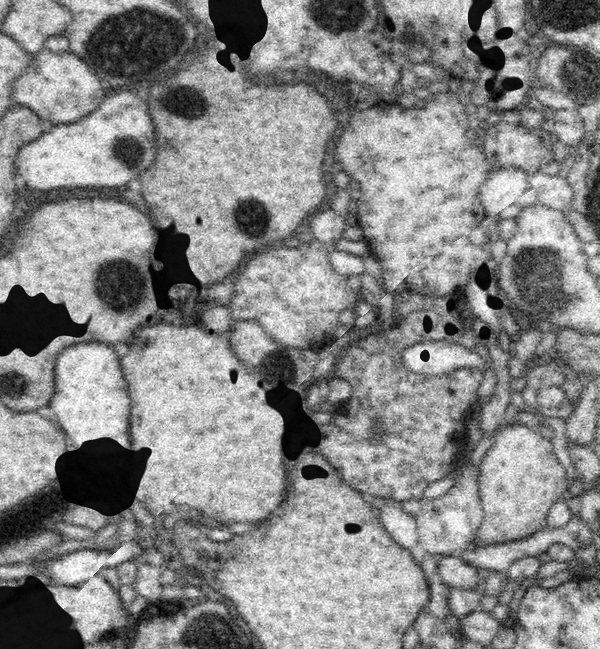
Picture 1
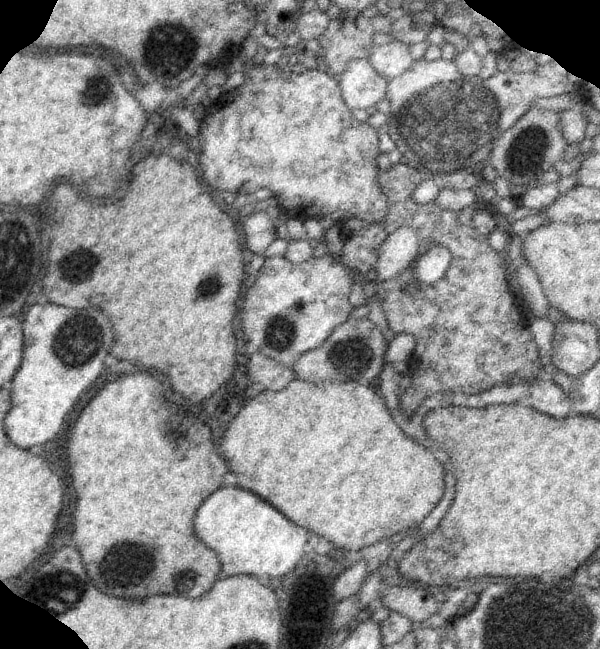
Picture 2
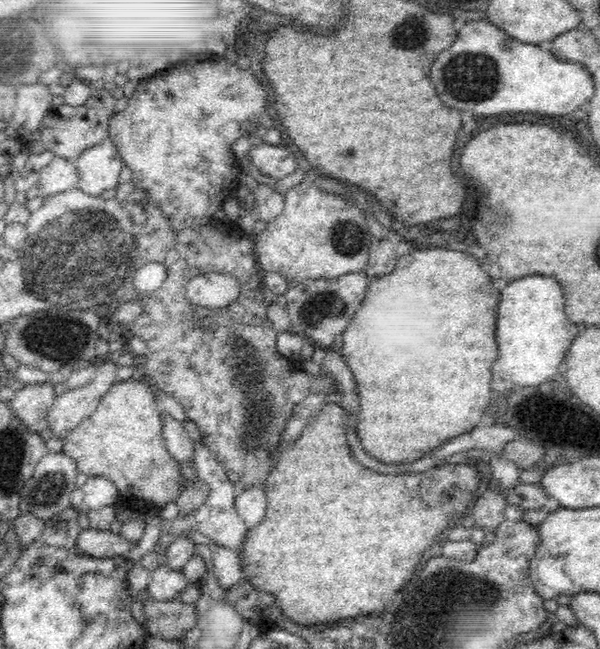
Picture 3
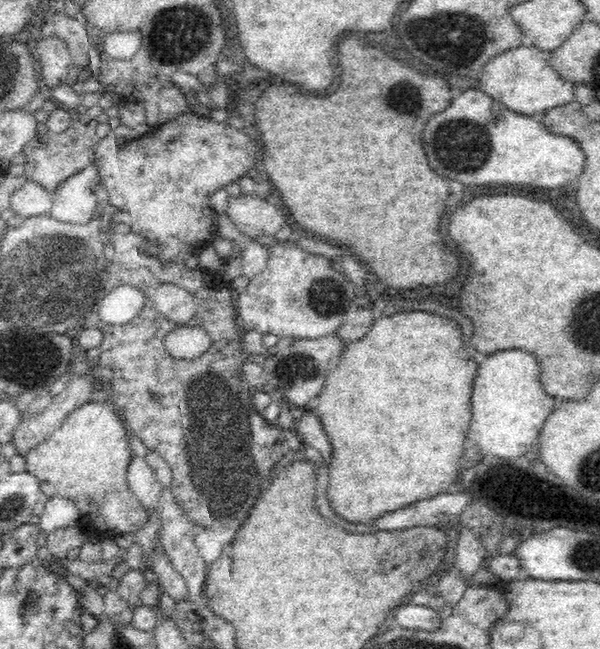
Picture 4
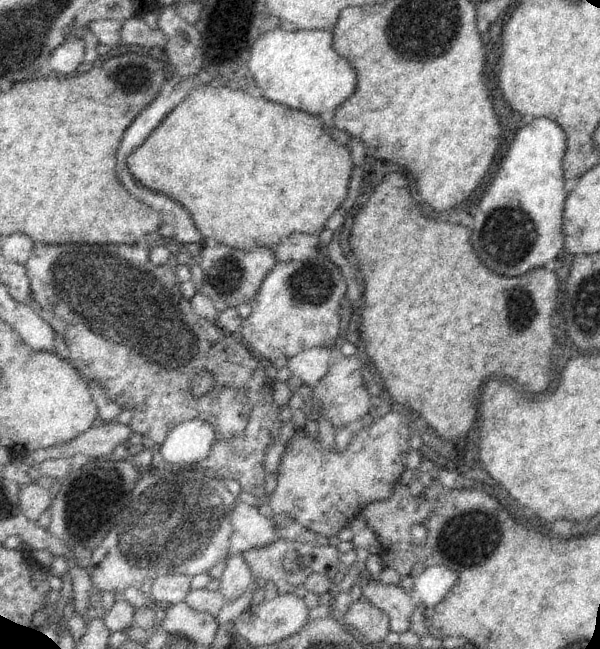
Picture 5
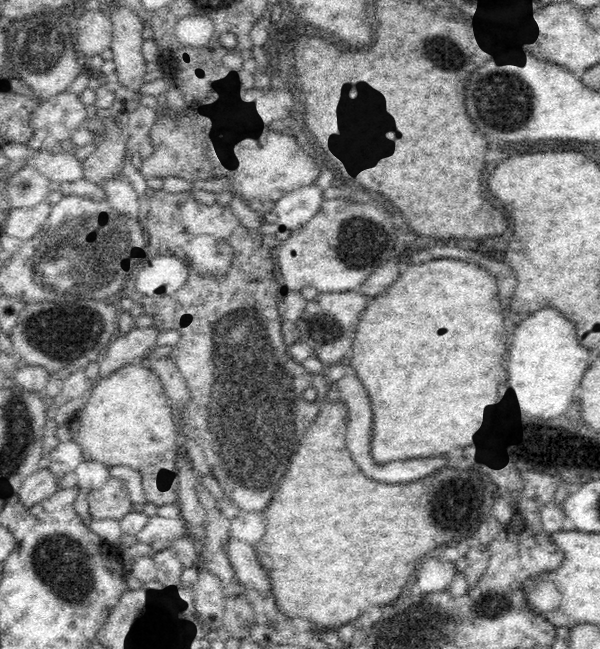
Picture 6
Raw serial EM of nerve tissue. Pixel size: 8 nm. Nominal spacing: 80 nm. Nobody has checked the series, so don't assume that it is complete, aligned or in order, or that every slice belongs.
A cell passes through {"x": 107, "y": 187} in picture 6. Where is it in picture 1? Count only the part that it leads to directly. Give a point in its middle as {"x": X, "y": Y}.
{"x": 501, "y": 196}

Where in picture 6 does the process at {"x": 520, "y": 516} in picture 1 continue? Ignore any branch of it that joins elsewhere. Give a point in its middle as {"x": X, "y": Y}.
{"x": 128, "y": 420}

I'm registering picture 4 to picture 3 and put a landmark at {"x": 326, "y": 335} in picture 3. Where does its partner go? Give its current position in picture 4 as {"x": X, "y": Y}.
{"x": 300, "y": 394}

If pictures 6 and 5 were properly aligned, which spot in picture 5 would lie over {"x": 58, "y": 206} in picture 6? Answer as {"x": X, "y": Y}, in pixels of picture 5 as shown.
{"x": 198, "y": 567}

